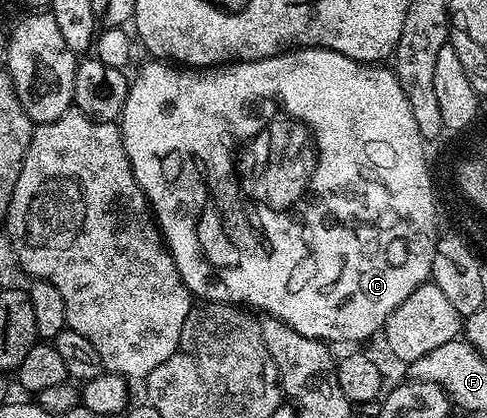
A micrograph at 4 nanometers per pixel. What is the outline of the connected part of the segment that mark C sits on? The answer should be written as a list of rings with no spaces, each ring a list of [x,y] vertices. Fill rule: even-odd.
[[[295,47],[289,51],[277,53],[275,57],[268,59],[260,59],[259,61],[233,60],[229,63],[205,67],[179,67],[177,64],[167,63],[162,59],[150,59],[150,62],[129,82],[126,102],[120,118],[120,128],[124,151],[128,155],[132,171],[136,175],[136,183],[140,183],[140,187],[150,203],[150,208],[158,222],[159,229],[162,231],[166,246],[170,248],[170,254],[176,263],[176,271],[180,271],[191,294],[203,302],[249,307],[251,310],[259,309],[259,314],[275,317],[288,323],[288,327],[292,327],[292,331],[296,331],[300,335],[308,335],[308,339],[327,343],[366,341],[373,333],[381,334],[385,330],[388,315],[392,315],[392,311],[396,311],[396,307],[400,307],[400,303],[404,303],[404,299],[408,299],[408,295],[412,295],[412,291],[416,291],[416,287],[425,285],[431,280],[430,249],[434,249],[434,205],[430,205],[430,181],[426,181],[426,176],[432,172],[432,166],[426,162],[426,149],[422,146],[425,145],[424,138],[420,135],[420,127],[416,127],[416,119],[412,119],[412,107],[408,107],[408,95],[404,95],[404,87],[400,87],[398,76],[395,75],[393,68],[383,67],[378,63],[353,61],[343,53],[317,47]]]

